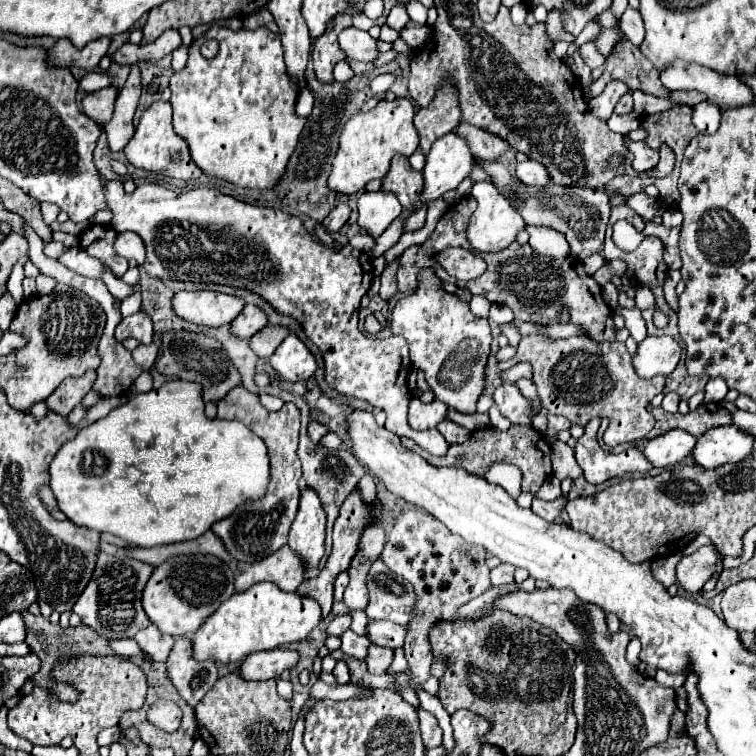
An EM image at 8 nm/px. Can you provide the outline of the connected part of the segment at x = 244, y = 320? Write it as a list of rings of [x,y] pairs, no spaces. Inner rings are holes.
[[[253,304],[245,306],[241,314],[231,322],[231,334],[237,338],[251,338],[267,324],[267,316]]]

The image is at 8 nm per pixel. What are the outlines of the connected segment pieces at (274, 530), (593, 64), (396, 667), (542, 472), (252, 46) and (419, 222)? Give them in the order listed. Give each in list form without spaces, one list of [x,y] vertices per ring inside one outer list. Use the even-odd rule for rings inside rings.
[[[243,386],[233,390],[217,406],[219,406],[217,418],[243,422],[253,434],[257,434],[267,444],[267,454],[271,462],[271,482],[267,486],[265,496],[237,506],[237,510],[233,510],[229,518],[223,518],[221,522],[215,522],[211,526],[211,530],[221,538],[225,550],[233,560],[255,562],[255,560],[267,558],[269,554],[277,552],[281,546],[287,544],[287,532],[299,508],[301,462],[297,458],[297,444],[299,444],[301,412],[291,402],[285,404],[279,412],[269,412],[261,406],[257,394],[247,392]]]
[[[583,44],[583,46],[579,46],[579,54],[581,54],[583,62],[585,62],[591,70],[605,64],[605,56],[595,48],[595,44]]]
[[[395,648],[395,660],[389,666],[387,674],[407,674],[413,680],[413,674],[409,674],[409,666],[405,662],[405,653],[403,648]]]
[[[489,426],[485,430],[474,431],[473,438],[469,438],[467,442],[453,444],[449,448],[447,456],[443,456],[443,458],[432,458],[432,455],[428,452],[421,456],[433,465],[463,468],[463,470],[467,470],[469,474],[475,474],[475,476],[483,476],[485,470],[489,470],[489,466],[497,460],[511,462],[523,472],[521,492],[533,492],[533,494],[537,494],[541,484],[551,476],[551,448],[549,448],[549,442],[545,440],[543,434],[535,432],[531,426],[511,426],[507,432],[501,432],[493,426]]]
[[[223,26],[209,28],[203,36],[193,40],[189,46],[189,60],[181,72],[171,76],[171,108],[173,108],[173,128],[185,138],[193,162],[207,174],[229,180],[243,188],[273,188],[289,156],[293,154],[305,120],[295,114],[297,90],[285,72],[283,46],[279,34],[269,28],[257,30],[229,30]],[[209,38],[219,42],[219,54],[213,60],[205,60],[199,52],[201,44]]]
[[[423,204],[415,216],[409,216],[409,218],[405,218],[403,232],[413,232],[413,230],[419,230],[419,228],[423,228],[423,224],[425,224],[425,214],[427,214],[427,206]]]

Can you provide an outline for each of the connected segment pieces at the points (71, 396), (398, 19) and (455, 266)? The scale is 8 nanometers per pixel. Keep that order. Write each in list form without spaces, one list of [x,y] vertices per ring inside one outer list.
[[[89,370],[79,378],[67,378],[65,382],[61,382],[61,386],[45,400],[47,408],[55,414],[67,416],[79,402],[81,398],[91,390],[95,382],[95,372]]]
[[[397,6],[397,12],[391,12],[391,14],[387,16],[387,24],[389,24],[391,28],[395,28],[395,30],[405,28],[407,22],[409,22],[409,16],[407,16],[407,12],[405,12],[405,6]]]
[[[449,248],[433,252],[433,258],[447,270],[449,276],[455,276],[457,280],[473,280],[481,276],[485,270],[483,258],[465,248]]]

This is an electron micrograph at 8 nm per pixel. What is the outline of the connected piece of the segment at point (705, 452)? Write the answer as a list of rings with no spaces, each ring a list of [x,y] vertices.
[[[729,424],[707,430],[701,438],[697,438],[691,460],[701,468],[717,468],[729,462],[741,462],[751,454],[751,446],[753,438]]]

